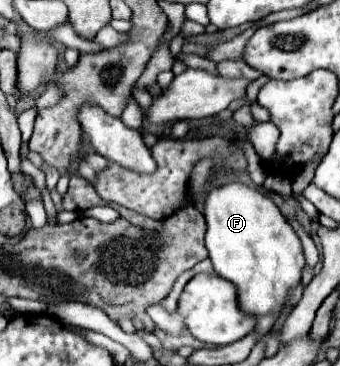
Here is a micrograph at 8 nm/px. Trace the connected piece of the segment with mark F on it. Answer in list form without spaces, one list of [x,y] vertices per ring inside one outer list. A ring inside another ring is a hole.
[[[230,183],[208,193],[204,217],[208,223],[206,249],[210,251],[214,271],[236,287],[242,313],[250,317],[278,315],[302,279],[304,253],[300,237],[274,201],[256,187]]]

